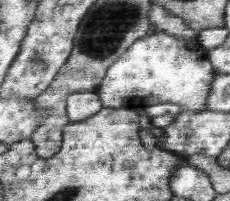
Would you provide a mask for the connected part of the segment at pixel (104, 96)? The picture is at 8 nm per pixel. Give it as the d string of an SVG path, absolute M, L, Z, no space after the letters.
M155 32L134 42L127 52L115 60L106 71L96 93L103 108L136 110L160 102L182 105L183 113L204 112L212 86L214 67L209 54L200 47L197 38L186 41L177 35Z

